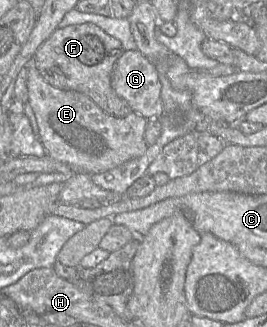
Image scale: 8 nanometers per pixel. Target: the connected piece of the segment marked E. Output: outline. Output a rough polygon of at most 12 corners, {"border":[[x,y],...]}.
{"border":[[27,64],[51,158],[94,175],[147,151],[146,118],[114,117]]}

